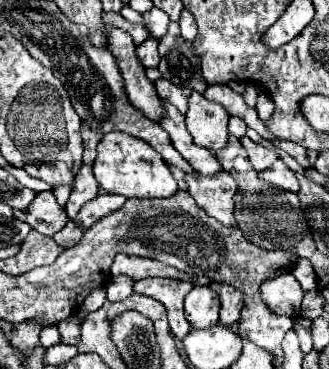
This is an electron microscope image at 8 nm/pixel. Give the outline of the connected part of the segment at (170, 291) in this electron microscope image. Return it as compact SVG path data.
M147 278L135 282L135 292L151 296L167 308L169 326L177 338L183 338L191 330L191 326L183 316L183 300L191 288L193 288L191 282L167 280L167 278Z

